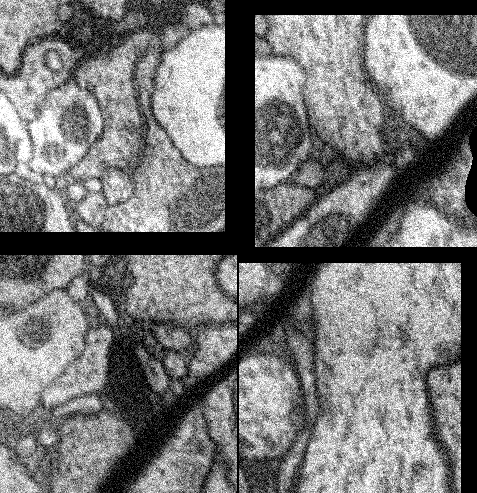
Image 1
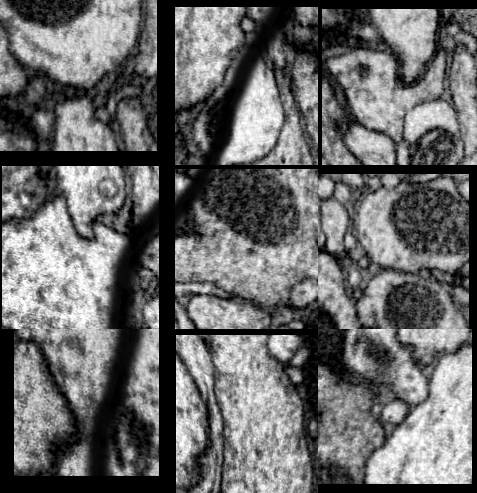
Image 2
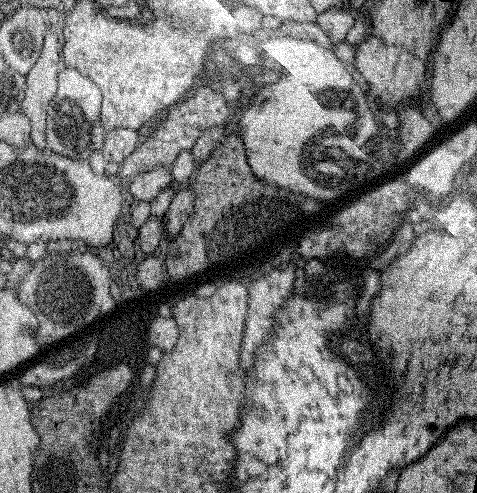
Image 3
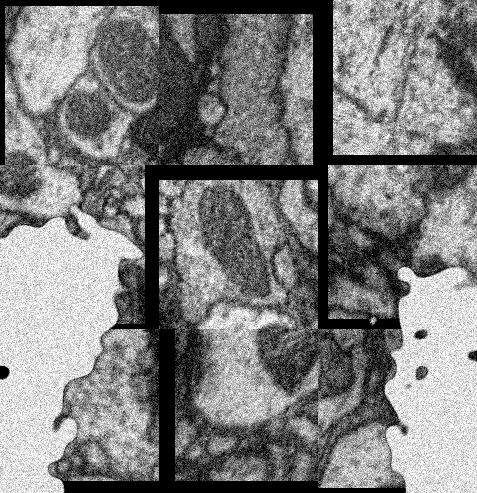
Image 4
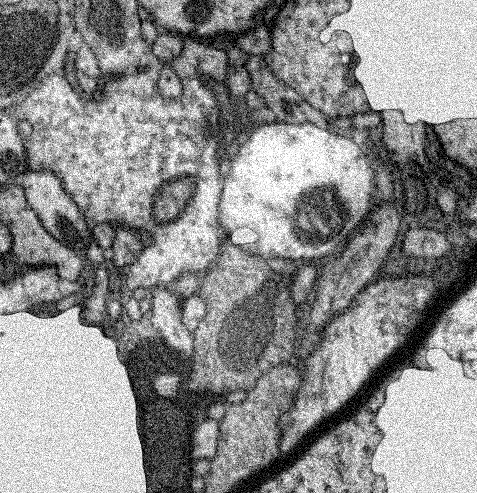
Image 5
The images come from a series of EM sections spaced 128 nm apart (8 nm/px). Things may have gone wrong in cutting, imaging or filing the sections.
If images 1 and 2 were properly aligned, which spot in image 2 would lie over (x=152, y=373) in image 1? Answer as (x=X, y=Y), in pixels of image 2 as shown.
(x=309, y=344)

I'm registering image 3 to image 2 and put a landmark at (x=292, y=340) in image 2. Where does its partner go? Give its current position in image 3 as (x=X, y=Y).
(x=162, y=324)

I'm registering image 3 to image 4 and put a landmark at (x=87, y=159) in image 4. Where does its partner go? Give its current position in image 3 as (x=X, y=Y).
(x=76, y=250)

